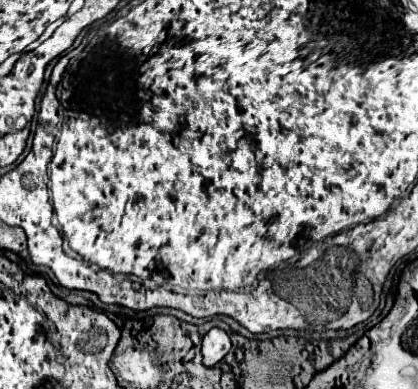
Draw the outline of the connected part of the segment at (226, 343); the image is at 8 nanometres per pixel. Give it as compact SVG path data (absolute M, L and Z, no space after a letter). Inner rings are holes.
M211 328L203 336L201 354L203 354L203 364L207 368L213 368L217 362L221 362L229 350L231 350L231 340L221 328Z

